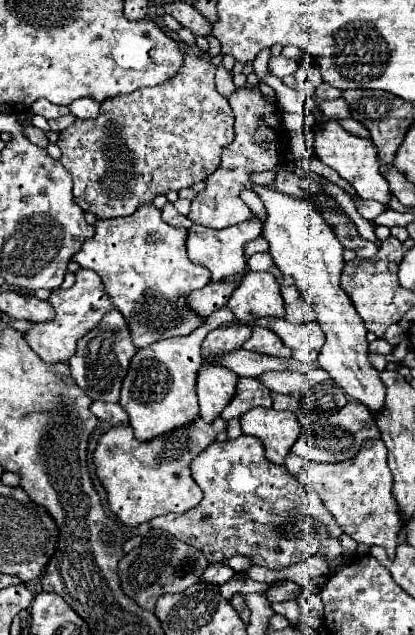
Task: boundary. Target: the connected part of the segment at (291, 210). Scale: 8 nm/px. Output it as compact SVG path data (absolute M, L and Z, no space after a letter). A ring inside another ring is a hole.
M259 184L253 186L253 192L261 198L267 210L261 236L269 242L269 254L275 266L285 276L295 280L295 286L299 288L305 302L313 308L317 324L325 334L319 366L329 372L329 376L345 390L345 394L367 406L371 414L381 412L385 406L385 386L379 378L379 372L369 364L367 358L367 330L355 306L351 304L351 298L339 286L339 276L345 264L341 242L337 242L337 236L311 202Z

